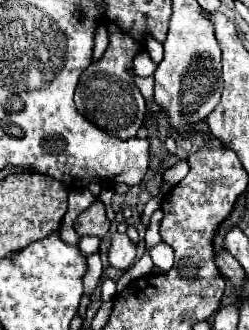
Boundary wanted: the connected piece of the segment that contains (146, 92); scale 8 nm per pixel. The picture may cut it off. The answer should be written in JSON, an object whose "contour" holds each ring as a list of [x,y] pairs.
{"contour":[[[135,76],[135,80],[137,80],[137,86],[139,86],[143,98],[145,98],[145,100],[153,100],[153,84],[155,84],[153,76],[149,76],[149,78],[139,78],[139,76]]]}

